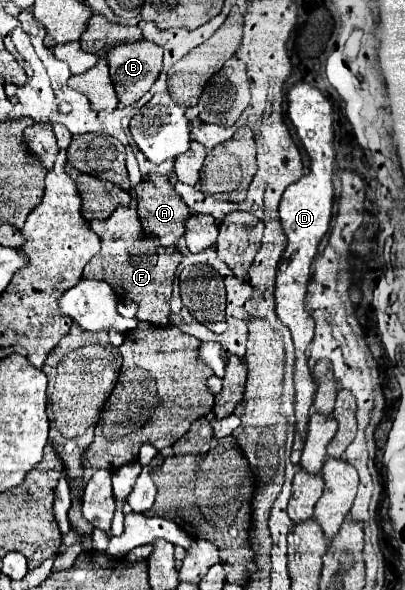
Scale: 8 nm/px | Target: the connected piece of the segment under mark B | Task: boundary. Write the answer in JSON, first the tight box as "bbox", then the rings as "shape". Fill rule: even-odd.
{"bbox":[106,41,162,105],"shape":[[[150,41],[118,45],[108,51],[106,59],[122,105],[134,105],[162,71],[162,47]]]}

